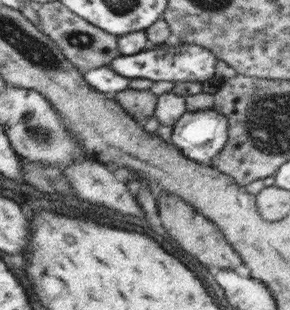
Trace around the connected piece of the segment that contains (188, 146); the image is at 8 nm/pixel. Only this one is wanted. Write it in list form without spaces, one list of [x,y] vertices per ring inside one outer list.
[[[213,108],[187,111],[172,126],[171,140],[187,159],[210,165],[225,150],[229,126],[226,115]]]

